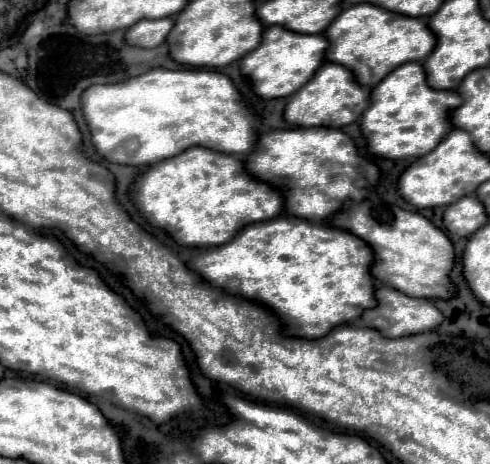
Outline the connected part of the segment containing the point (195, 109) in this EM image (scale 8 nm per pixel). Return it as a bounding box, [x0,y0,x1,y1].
[81,69,259,165]

